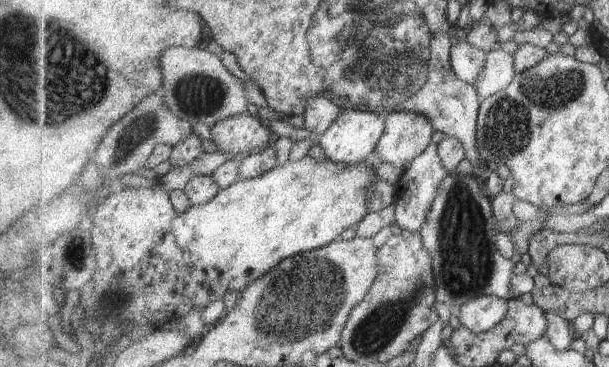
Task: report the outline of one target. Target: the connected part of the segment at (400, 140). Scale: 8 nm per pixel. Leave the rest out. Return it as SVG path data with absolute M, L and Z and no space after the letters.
M392 112L385 120L385 132L382 139L378 142L376 153L383 163L388 163L397 171L408 169L414 160L421 156L430 144L433 143L436 130L430 122L428 116L416 114L416 112Z

